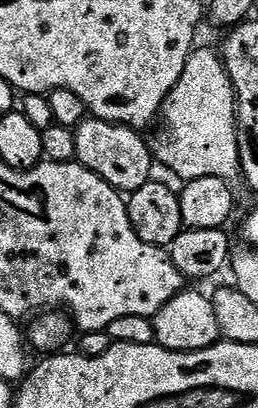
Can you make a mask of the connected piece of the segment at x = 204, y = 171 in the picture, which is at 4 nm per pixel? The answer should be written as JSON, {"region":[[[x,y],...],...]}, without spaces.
{"region":[[[202,47],[192,50],[181,79],[177,79],[177,87],[169,91],[167,102],[163,104],[161,121],[167,124],[167,146],[163,149],[163,161],[180,177],[180,182],[206,177],[217,177],[232,183],[240,180],[237,98],[231,76],[227,74],[222,56],[216,50],[213,52]]]}

